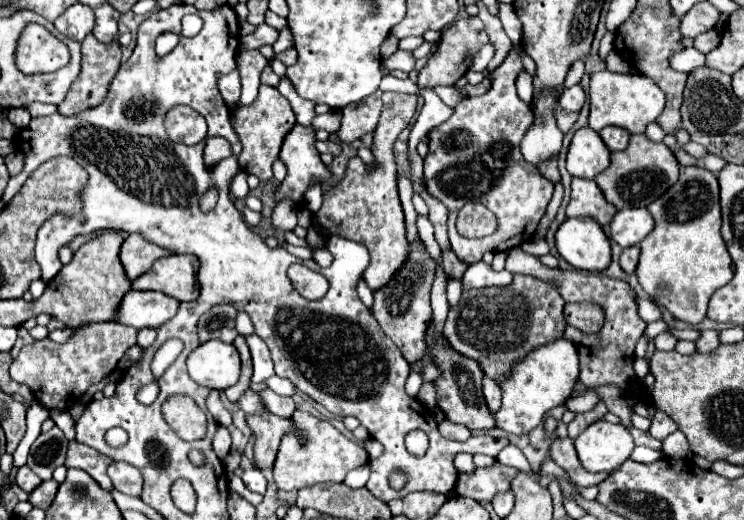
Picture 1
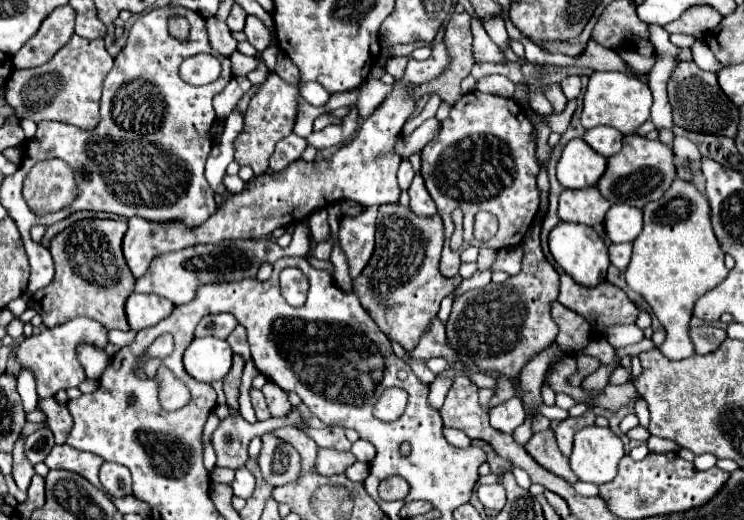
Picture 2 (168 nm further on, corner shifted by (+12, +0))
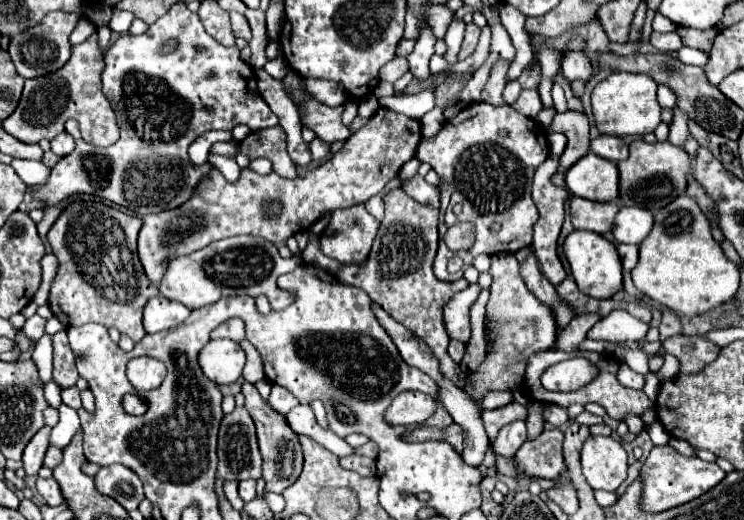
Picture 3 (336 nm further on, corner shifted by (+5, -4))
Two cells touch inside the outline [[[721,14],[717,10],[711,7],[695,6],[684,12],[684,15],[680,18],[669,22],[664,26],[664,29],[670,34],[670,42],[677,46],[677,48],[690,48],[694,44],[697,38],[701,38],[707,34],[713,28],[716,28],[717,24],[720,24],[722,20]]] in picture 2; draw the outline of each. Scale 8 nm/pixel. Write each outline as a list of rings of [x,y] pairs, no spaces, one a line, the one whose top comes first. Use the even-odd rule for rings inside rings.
[[[695,6],[684,12],[680,18],[669,22],[664,29],[669,34],[684,34],[701,38],[722,20],[721,14],[711,7]]]
[[[670,34],[670,42],[677,46],[677,48],[690,48],[697,39],[695,36],[684,35],[684,34]]]

